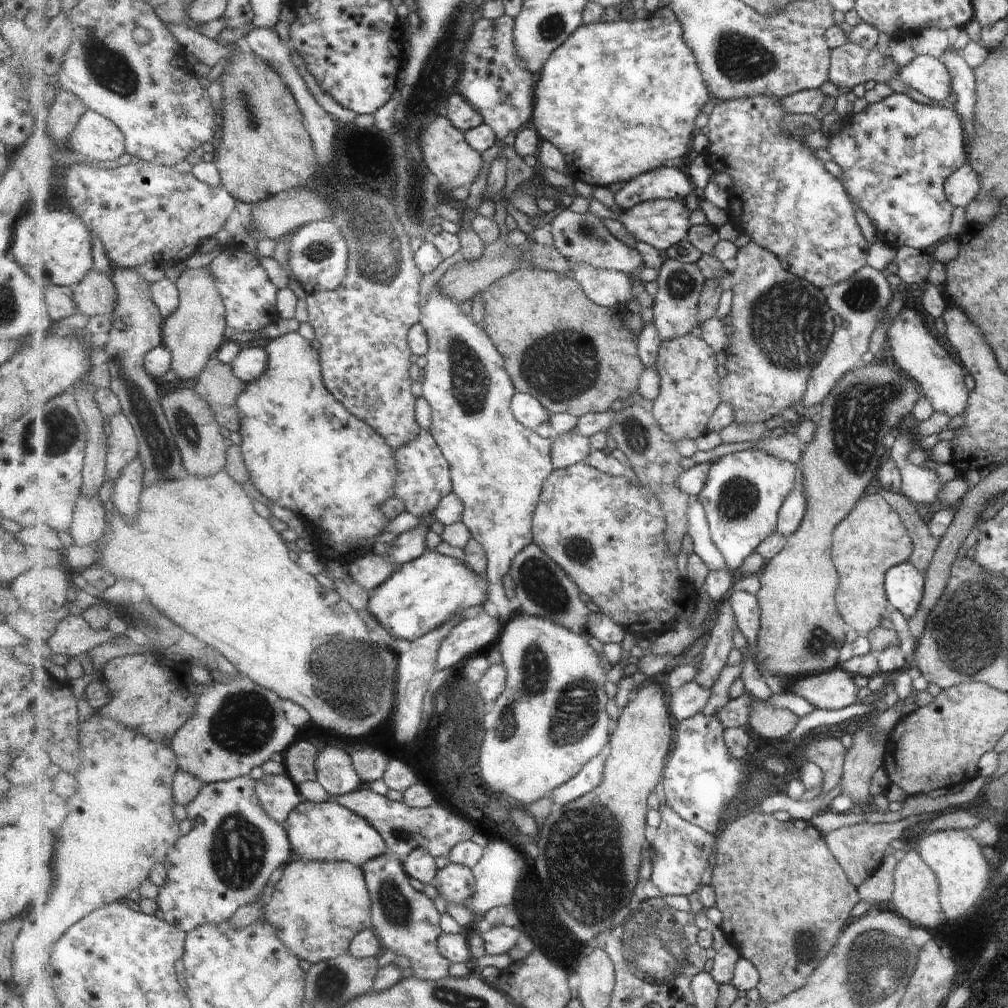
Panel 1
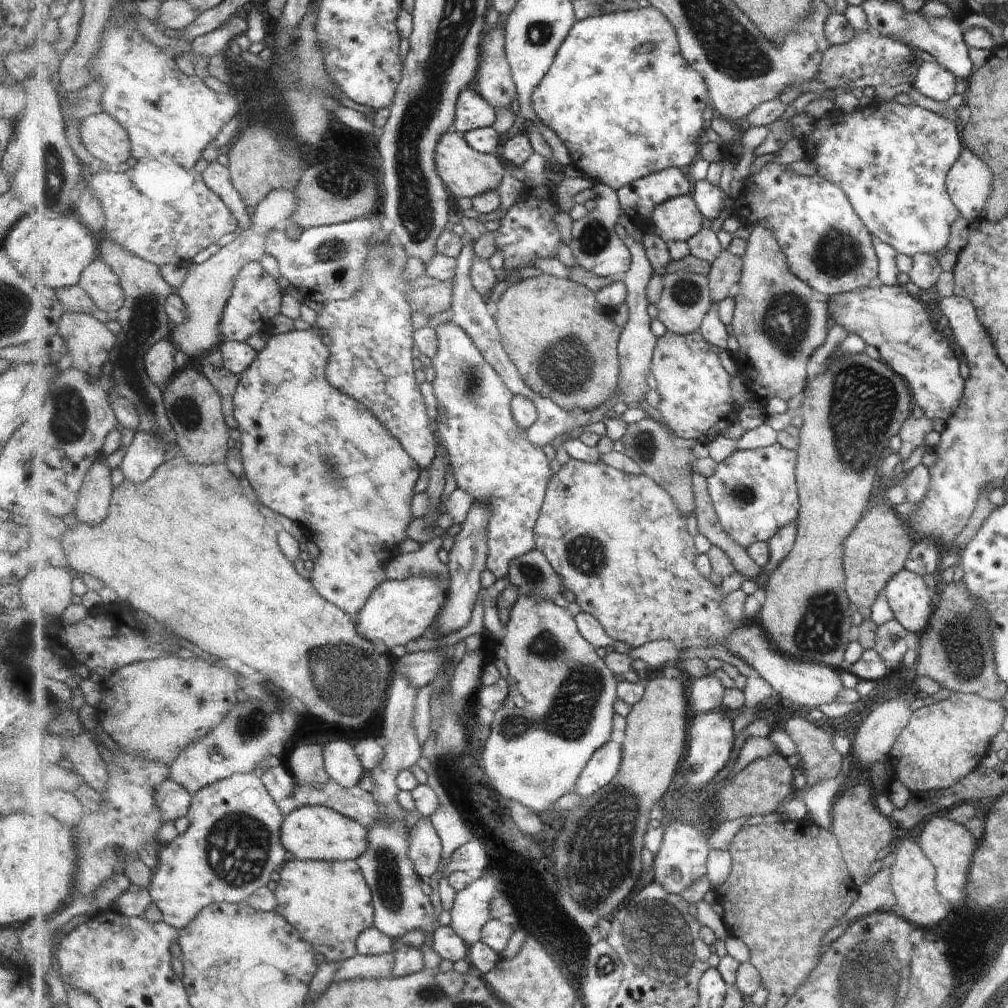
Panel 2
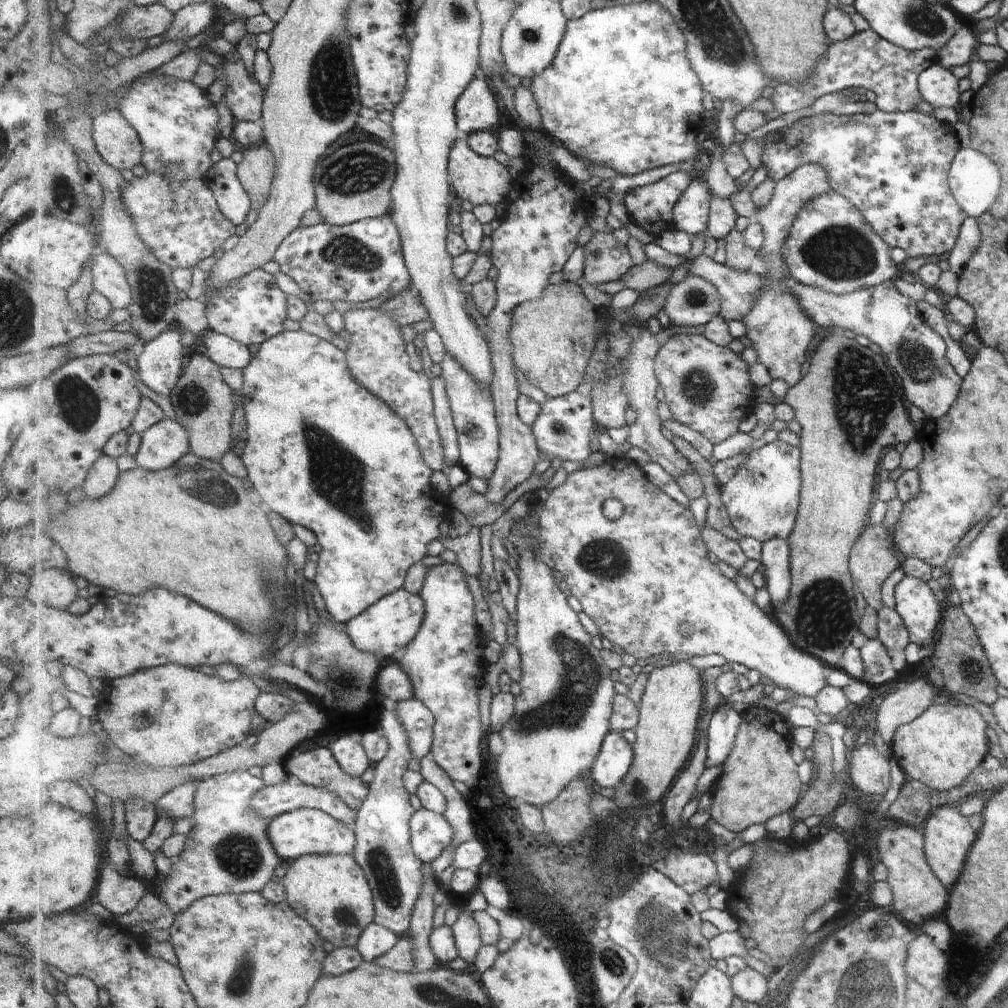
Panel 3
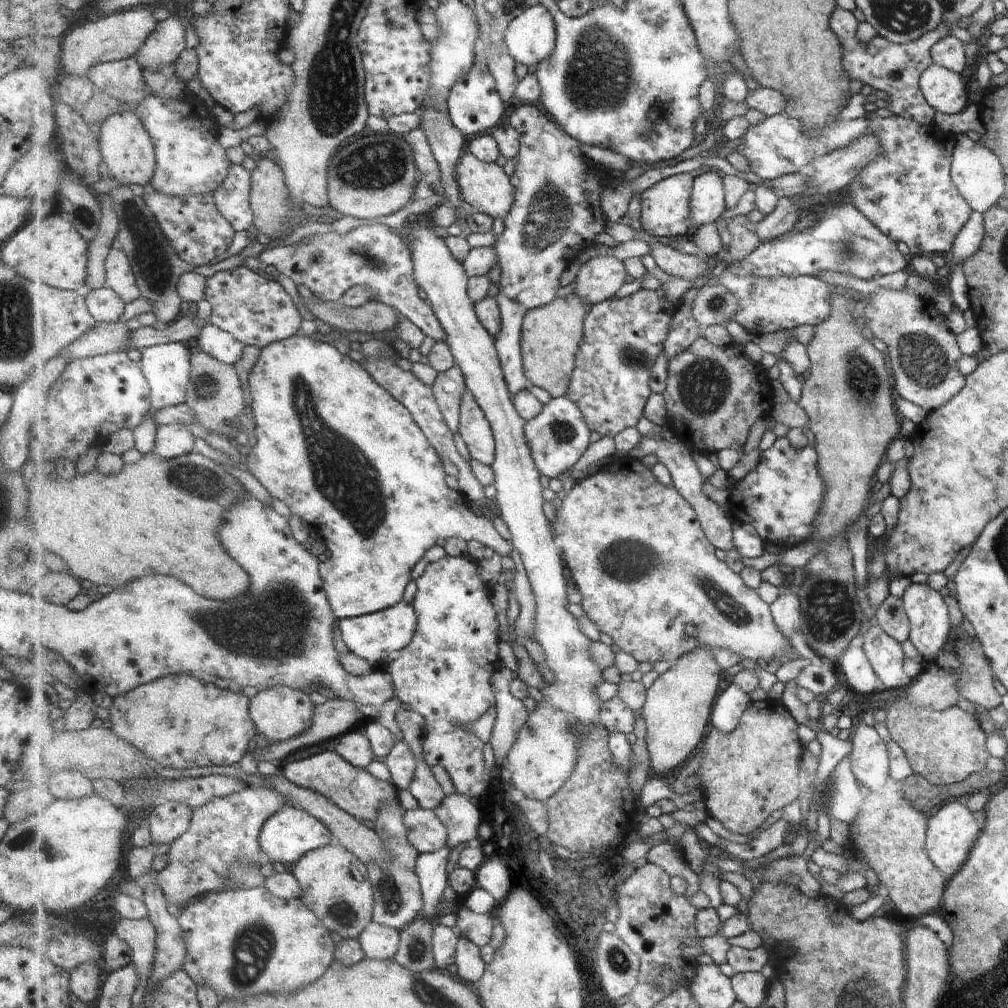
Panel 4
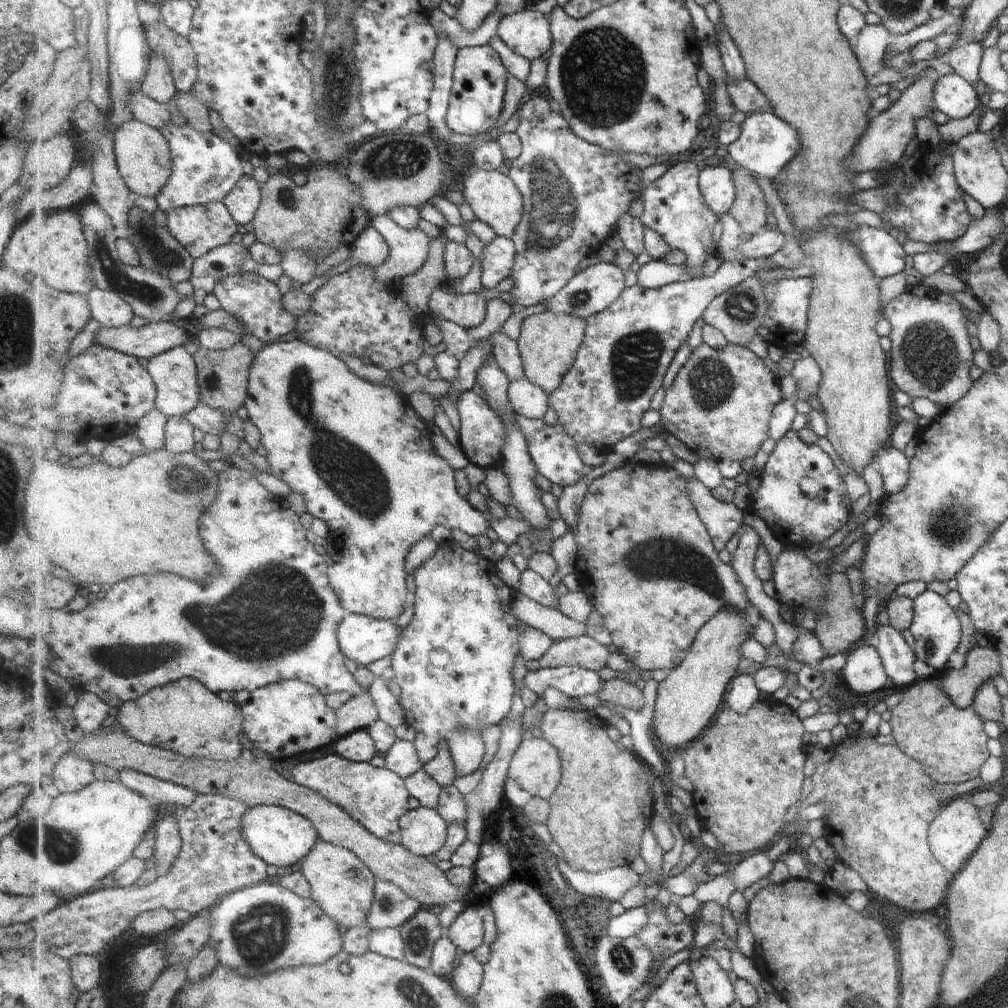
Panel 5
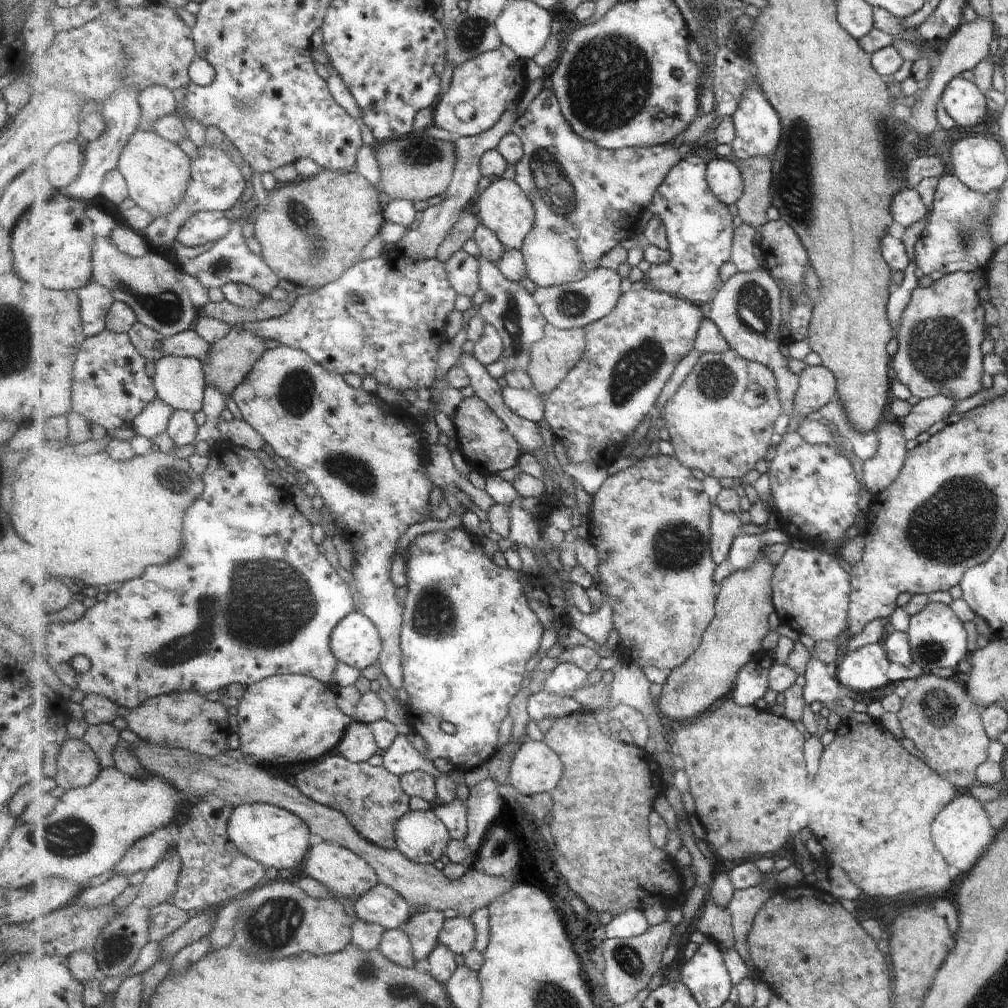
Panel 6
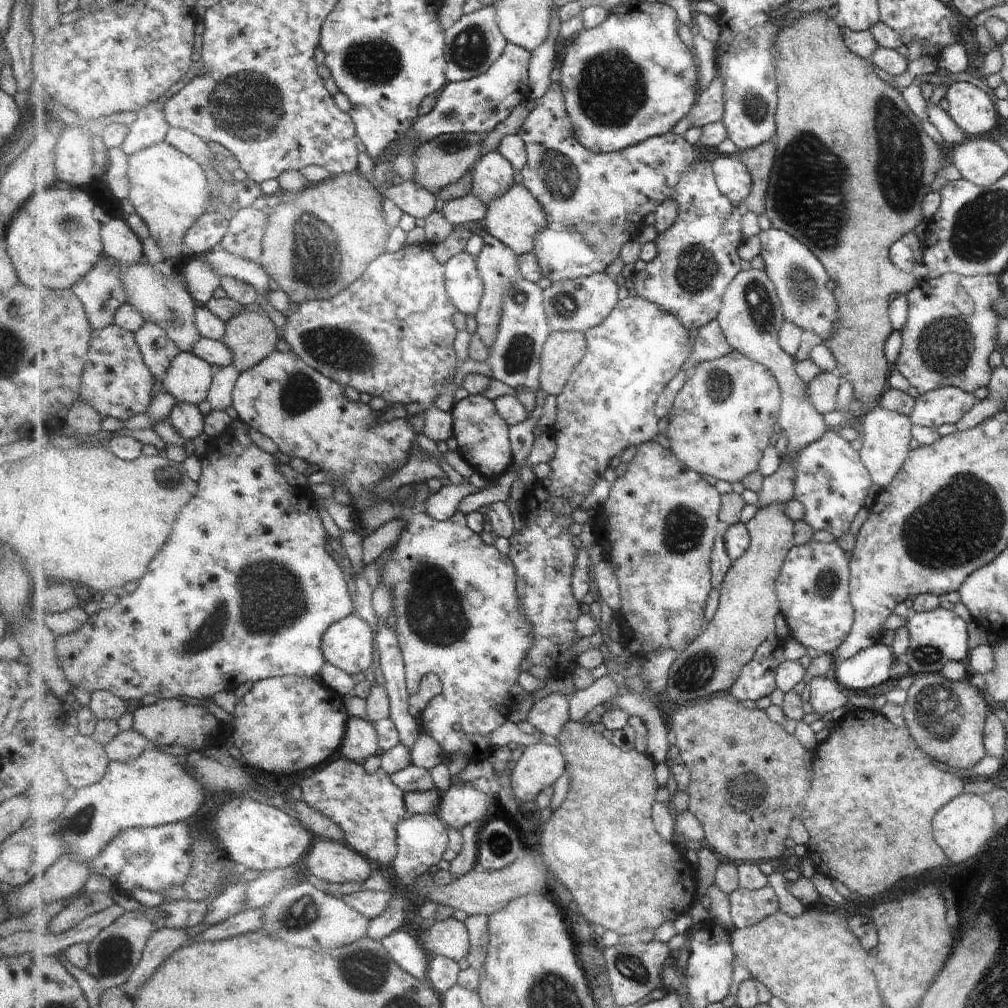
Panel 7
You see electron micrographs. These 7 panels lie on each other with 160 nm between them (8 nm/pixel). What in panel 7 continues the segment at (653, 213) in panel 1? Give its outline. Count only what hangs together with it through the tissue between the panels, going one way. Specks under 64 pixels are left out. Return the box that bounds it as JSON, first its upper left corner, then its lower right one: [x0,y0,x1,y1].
[711,154,754,202]

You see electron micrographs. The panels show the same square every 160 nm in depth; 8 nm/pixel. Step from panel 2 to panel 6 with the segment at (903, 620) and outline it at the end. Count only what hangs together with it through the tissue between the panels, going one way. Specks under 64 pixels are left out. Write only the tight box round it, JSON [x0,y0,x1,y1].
[908,602,969,674]

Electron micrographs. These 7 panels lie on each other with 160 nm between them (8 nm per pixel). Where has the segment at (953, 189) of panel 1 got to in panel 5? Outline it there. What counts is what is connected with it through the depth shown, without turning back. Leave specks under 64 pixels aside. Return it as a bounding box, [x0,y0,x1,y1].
[951,131,1007,210]

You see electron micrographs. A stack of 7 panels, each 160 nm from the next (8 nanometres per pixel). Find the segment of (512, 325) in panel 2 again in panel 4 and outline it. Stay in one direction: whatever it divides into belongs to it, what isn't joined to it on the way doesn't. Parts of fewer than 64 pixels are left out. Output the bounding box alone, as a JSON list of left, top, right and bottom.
[522,293,591,397]

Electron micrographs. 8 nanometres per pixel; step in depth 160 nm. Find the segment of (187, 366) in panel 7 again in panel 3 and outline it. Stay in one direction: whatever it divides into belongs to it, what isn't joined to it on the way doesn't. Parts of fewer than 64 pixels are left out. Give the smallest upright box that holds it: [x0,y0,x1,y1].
[137,329,188,398]

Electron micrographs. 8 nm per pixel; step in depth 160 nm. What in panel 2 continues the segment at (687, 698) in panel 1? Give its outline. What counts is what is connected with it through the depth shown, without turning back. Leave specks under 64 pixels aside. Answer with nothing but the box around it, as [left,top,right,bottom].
[688,675,727,714]

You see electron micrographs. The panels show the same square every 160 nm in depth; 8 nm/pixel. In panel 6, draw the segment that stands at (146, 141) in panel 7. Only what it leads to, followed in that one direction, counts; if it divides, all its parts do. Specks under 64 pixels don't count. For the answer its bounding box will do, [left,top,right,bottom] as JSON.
[138,86,178,131]

